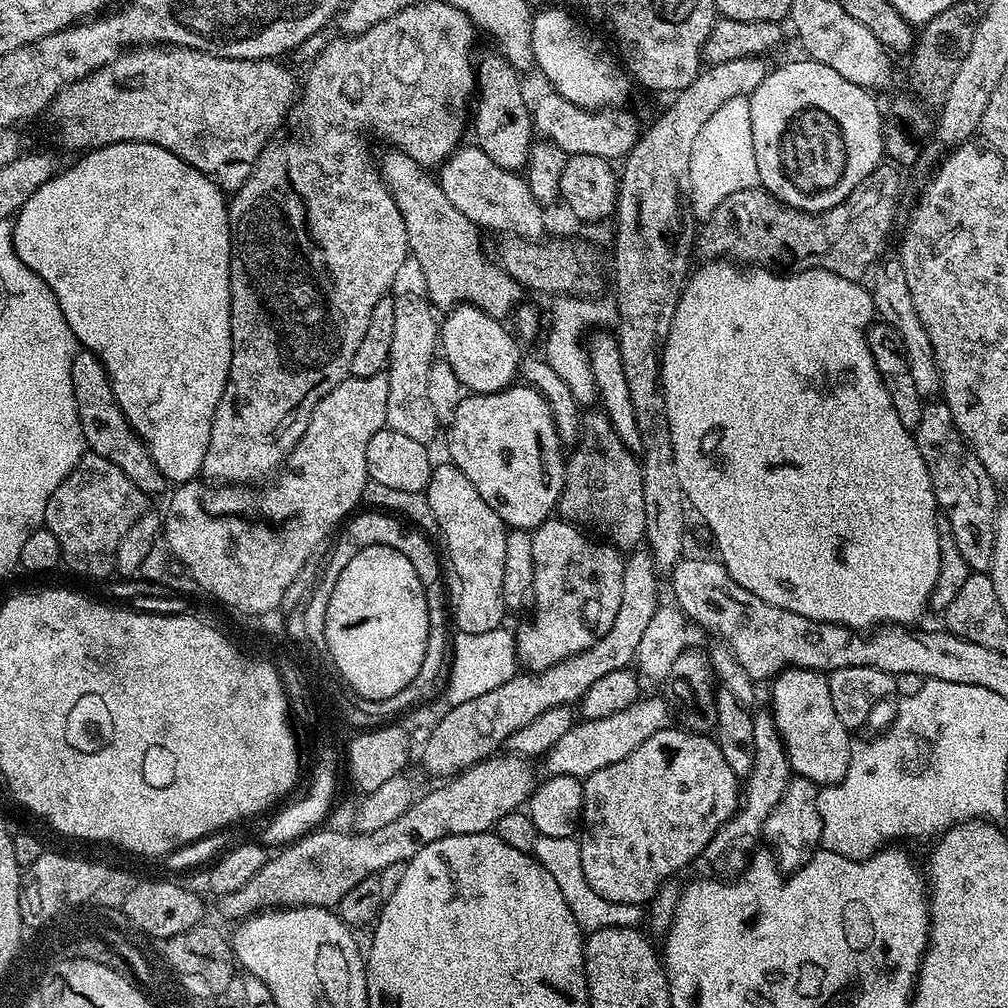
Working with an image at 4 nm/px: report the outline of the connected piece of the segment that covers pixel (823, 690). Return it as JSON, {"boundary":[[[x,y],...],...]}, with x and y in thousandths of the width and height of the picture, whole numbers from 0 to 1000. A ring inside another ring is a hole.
{"boundary":[[[781,662],[771,667],[765,676],[766,698],[764,705],[782,746],[782,756],[787,767],[801,772],[811,780],[829,778],[843,760],[846,731],[843,724],[835,720],[831,708],[827,708],[827,696],[823,696],[823,681],[818,668],[803,663]]]}

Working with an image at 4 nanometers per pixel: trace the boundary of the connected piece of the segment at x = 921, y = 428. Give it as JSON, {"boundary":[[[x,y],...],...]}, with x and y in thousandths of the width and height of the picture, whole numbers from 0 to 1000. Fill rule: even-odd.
{"boundary":[[[929,395],[918,400],[915,419],[911,419],[907,432],[911,446],[919,458],[921,469],[925,475],[930,505],[938,510],[941,518],[944,519],[946,538],[950,538],[950,546],[954,549],[954,554],[958,554],[964,567],[979,568],[983,564],[984,551],[986,550],[986,522],[988,521],[988,505],[990,503],[988,477],[982,474],[982,470],[978,470],[978,462],[974,462],[974,458],[970,458],[968,447],[956,438],[954,431],[946,423],[942,403],[937,400],[936,396]]]}

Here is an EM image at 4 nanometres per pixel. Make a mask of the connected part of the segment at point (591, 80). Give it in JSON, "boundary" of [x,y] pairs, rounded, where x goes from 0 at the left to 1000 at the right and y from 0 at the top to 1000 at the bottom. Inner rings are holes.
{"boundary":[[[559,6],[533,11],[528,17],[528,57],[532,59],[534,71],[548,82],[545,84],[554,94],[578,107],[590,108],[592,105],[606,104],[603,103],[606,99],[614,97],[621,75],[610,57],[607,58],[578,26]]]}

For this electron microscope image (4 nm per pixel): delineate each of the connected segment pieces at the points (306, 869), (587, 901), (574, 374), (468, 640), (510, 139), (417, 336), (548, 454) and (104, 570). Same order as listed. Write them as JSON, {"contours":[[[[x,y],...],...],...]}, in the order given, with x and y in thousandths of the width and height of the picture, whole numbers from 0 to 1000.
{"contours":[[[[493,748],[483,750],[481,754],[475,754],[473,758],[466,759],[461,766],[453,766],[451,770],[441,773],[434,782],[422,785],[396,812],[391,815],[383,815],[370,825],[319,825],[321,823],[311,823],[305,828],[294,832],[289,837],[279,840],[275,847],[267,848],[264,859],[248,871],[248,875],[239,883],[230,884],[217,892],[219,903],[230,915],[246,912],[259,903],[271,901],[313,901],[332,902],[343,886],[351,883],[355,875],[372,870],[388,859],[391,855],[405,856],[427,835],[435,835],[435,831],[453,829],[454,827],[474,827],[491,822],[492,816],[500,808],[519,803],[523,799],[530,783],[533,781],[532,766],[528,763],[527,753],[510,750],[507,748]]],[[[535,828],[530,835],[527,848],[532,850],[532,854],[538,860],[546,863],[550,875],[554,875],[554,883],[558,883],[558,891],[562,891],[562,899],[565,899],[565,907],[569,907],[569,915],[573,915],[573,919],[580,926],[598,921],[630,921],[636,916],[636,898],[605,895],[597,891],[597,887],[589,887],[585,875],[581,875],[581,867],[577,867],[577,843],[574,832],[567,829],[546,831]]],[[[553,294],[548,306],[548,330],[540,341],[540,353],[548,364],[548,369],[563,384],[563,389],[575,401],[583,401],[592,396],[589,371],[584,357],[584,346],[577,340],[575,332],[590,321],[608,320],[609,302],[606,297],[576,296],[573,294]]],[[[497,621],[490,625],[482,625],[482,629],[462,629],[453,626],[452,636],[446,639],[446,665],[444,673],[445,699],[466,696],[466,692],[475,692],[486,685],[494,685],[498,677],[513,670],[512,655],[514,659],[514,635],[511,630],[503,627],[503,622]]],[[[495,54],[478,57],[471,64],[471,69],[474,88],[474,98],[471,100],[471,146],[477,147],[483,155],[490,157],[490,161],[494,161],[494,165],[502,169],[511,171],[519,168],[524,162],[524,154],[528,152],[530,124],[526,103],[520,100],[520,95],[516,92],[517,76],[510,65],[506,65],[504,59]]],[[[420,293],[417,294],[392,295],[391,339],[387,342],[383,366],[383,415],[384,424],[395,427],[395,431],[403,431],[406,435],[411,435],[411,438],[428,441],[433,428],[438,428],[438,425],[431,411],[431,402],[427,399],[423,383],[427,363],[435,353],[435,313],[428,301]]],[[[500,385],[497,389],[461,392],[450,415],[442,423],[443,455],[470,478],[470,486],[482,494],[486,506],[498,514],[505,525],[531,526],[553,507],[556,487],[560,485],[561,445],[556,445],[552,417],[544,397],[532,385]]],[[[84,447],[83,453],[75,460],[75,464],[62,477],[58,486],[50,490],[50,498],[46,498],[46,510],[44,511],[43,523],[58,534],[60,543],[61,557],[71,567],[76,567],[79,571],[92,571],[93,574],[99,575],[102,571],[112,570],[115,567],[115,551],[117,550],[117,538],[121,538],[121,533],[141,510],[148,507],[149,496],[143,491],[113,458],[105,458],[97,450]]]]}

